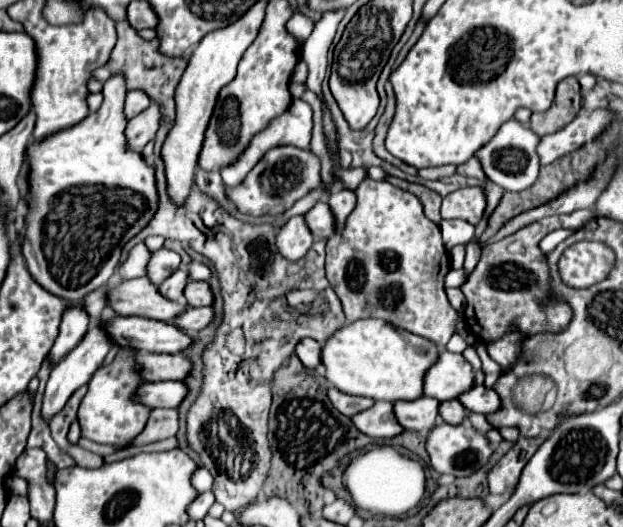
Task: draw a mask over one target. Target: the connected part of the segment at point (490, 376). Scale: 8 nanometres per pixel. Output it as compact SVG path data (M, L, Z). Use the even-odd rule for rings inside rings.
M478 344L475 348L482 362L482 370L485 373L484 385L487 388L493 388L493 385L499 379L503 371L501 367L490 358L485 345Z

